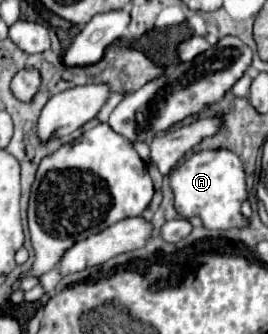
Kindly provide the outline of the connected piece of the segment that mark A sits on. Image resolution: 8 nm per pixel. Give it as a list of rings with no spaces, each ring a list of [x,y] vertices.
[[[229,150],[193,152],[171,172],[171,188],[175,194],[175,208],[181,218],[197,216],[203,220],[203,226],[211,230],[249,226],[249,218],[241,214],[241,204],[247,198],[243,164],[239,156]]]

